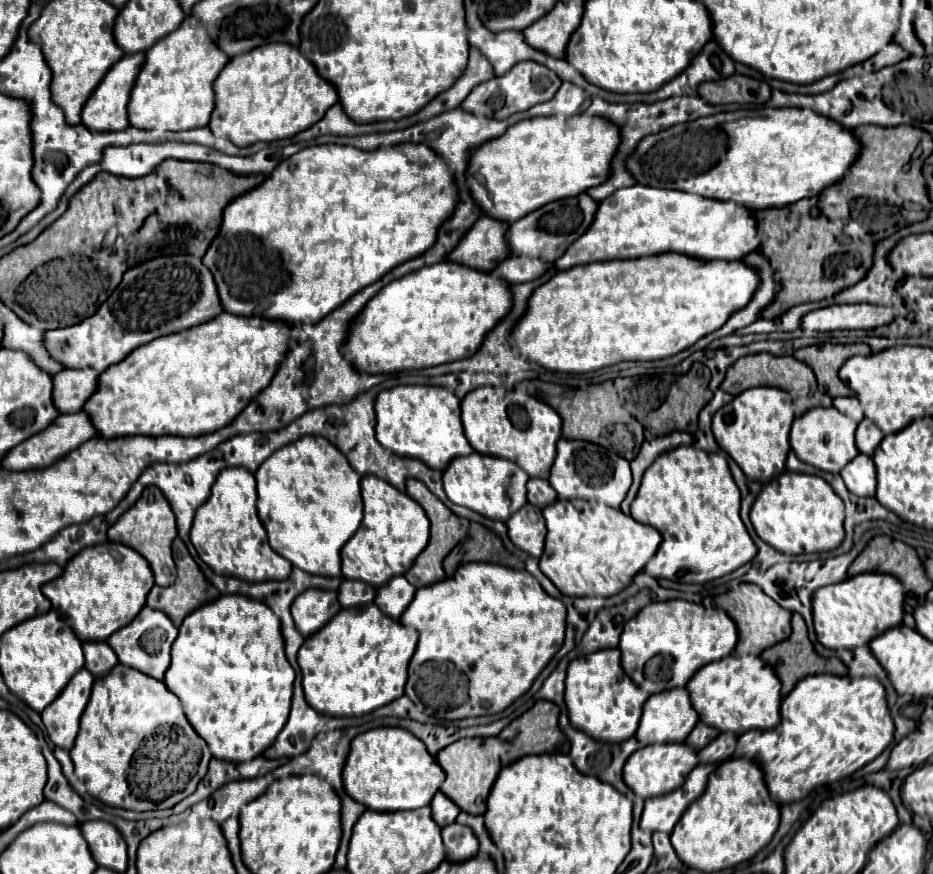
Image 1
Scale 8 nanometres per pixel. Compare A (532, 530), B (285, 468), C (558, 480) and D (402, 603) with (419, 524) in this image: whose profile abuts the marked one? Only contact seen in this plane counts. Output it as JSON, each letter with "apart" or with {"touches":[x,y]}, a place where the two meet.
{"A":"apart","B":{"touches":[356,529]},"C":"apart","D":{"touches":[390,579]}}

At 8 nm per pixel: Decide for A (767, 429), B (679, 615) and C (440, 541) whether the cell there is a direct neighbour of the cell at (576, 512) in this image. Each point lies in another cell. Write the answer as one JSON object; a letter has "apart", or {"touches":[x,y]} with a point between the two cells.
{"A":"apart","B":"apart","C":"apart"}

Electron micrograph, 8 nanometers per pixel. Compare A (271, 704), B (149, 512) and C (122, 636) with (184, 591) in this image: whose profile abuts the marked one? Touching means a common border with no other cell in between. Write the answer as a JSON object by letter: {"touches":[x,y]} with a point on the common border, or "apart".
{"A":{"touches":[197,608]},"B":{"touches":[175,566]},"C":{"touches":[164,612]}}

